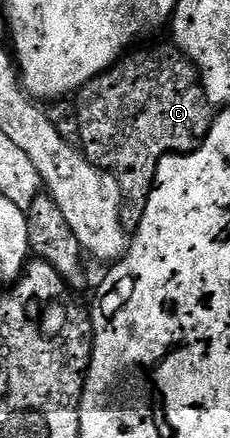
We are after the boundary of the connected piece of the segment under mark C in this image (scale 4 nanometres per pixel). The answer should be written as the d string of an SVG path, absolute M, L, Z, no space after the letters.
M167 45L167 47L146 47L143 51L136 52L135 55L130 54L123 54L117 63L107 68L106 71L100 72L94 79L89 79L82 86L81 91L77 92L76 104L79 115L79 135L77 142L90 162L116 177L116 181L122 190L122 225L126 228L127 232L133 233L137 231L140 221L144 217L144 209L148 205L148 197L150 196L151 189L154 187L154 178L158 172L160 161L163 157L171 153L185 153L193 151L194 148L200 146L206 134L210 132L212 108L206 96L206 87L202 84L202 72L198 70L198 66L178 47L173 45Z

